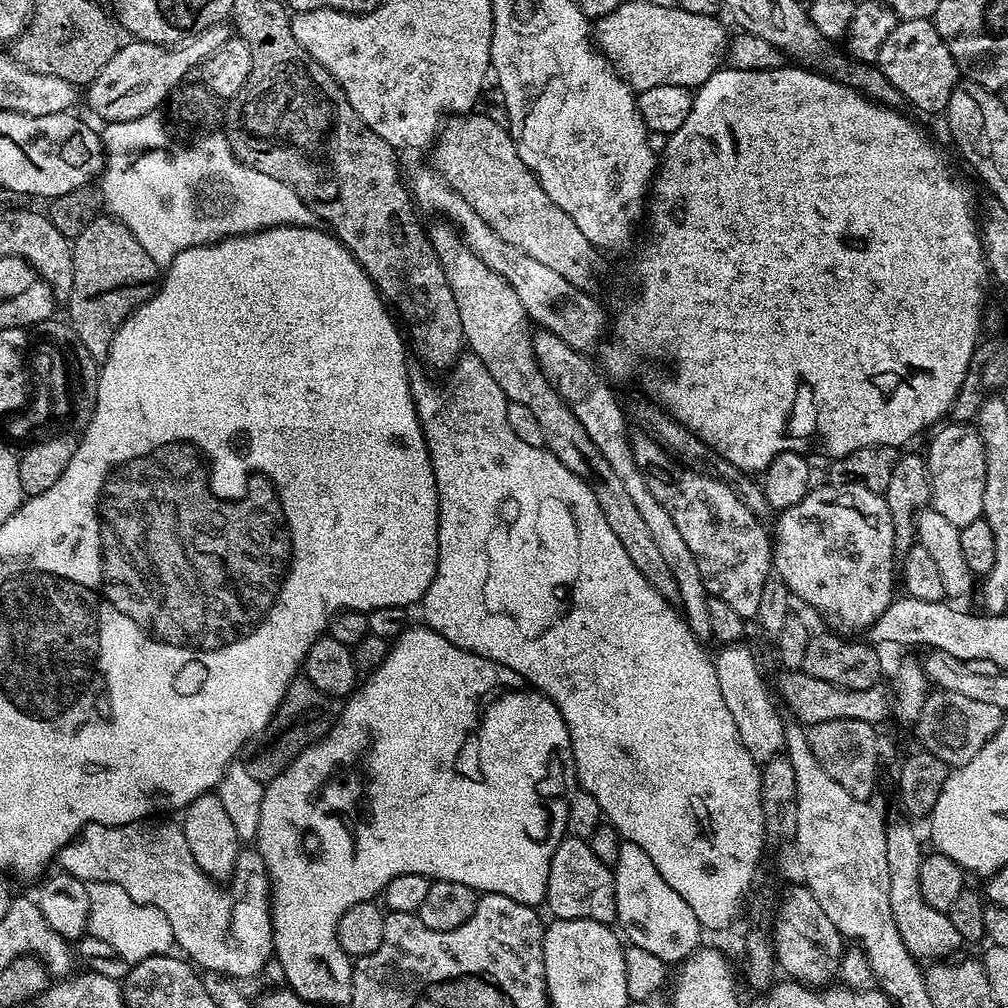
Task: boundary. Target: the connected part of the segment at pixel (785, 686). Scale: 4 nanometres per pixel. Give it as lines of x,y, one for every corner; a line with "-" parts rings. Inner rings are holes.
784,670
781,673
776,680
776,688
774,684
775,695
793,719
804,726
835,720
853,720
876,726
879,725
879,720
886,719
892,712
893,699
889,689
884,689
883,683
870,686
866,690
846,690
830,682
822,682
822,678
814,678
802,670

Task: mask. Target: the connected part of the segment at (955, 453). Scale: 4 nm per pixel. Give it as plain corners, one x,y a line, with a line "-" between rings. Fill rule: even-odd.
948,422
940,430
941,432
929,442
928,452
926,451
928,474
932,477
930,507
942,514
942,518
954,522
956,528
962,529
970,526
970,522
983,517
986,450
983,448
978,428
972,424

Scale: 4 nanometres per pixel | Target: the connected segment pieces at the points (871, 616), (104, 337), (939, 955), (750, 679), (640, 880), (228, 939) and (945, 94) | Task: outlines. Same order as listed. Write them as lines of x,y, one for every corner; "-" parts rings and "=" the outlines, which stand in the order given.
825,482
813,487
794,506
783,509
776,520
772,544
772,566
797,601
809,604
832,624
841,624
848,634
860,634
890,606
892,587
898,584
898,553
894,546
894,522
883,495
861,484
=
111,214
97,216
82,234
74,237
71,246
74,282
66,301
66,320
93,358
103,362
122,321
156,293
158,266
154,258
142,250
138,238
=
889,823
885,838
886,862
890,866
890,910
906,950
918,962
940,962
955,957
964,939
958,930
954,930
954,922
950,922
947,912
934,910
934,906
922,898
922,890
918,886
922,851
915,830
908,824
=
744,642
730,644
721,647
720,653
715,653
718,686
722,690
722,698
726,698
726,710
730,710
734,717
734,726
738,726
738,738
742,746
746,746
757,762
767,762
785,751
782,712
769,685
768,688
764,685
764,676
760,673
755,654
746,645
=
623,839
618,862
612,865
615,878
617,925
635,948
647,950
667,964
680,964
701,945
704,929
682,896
659,874
649,854
637,843
=
149,818
118,826
88,824
75,840
61,850
59,867
88,884
110,882
122,886
122,890
126,890
126,894
130,894
134,902
144,905
145,909
166,914
166,922
170,922
170,930
176,939
175,947
181,948
180,952
197,969
219,972
221,976
229,978
259,977
268,960
270,964
274,956
270,881
264,859
260,857
259,851
241,851
236,859
236,867
227,881
227,892
224,886
200,869
198,862
194,862
194,854
190,854
183,827
179,823
167,824
164,820
167,819
=
914,18
896,23
886,42
882,42
882,50
878,50
875,66
886,74
888,81
900,91
901,97
909,100
920,112
943,113
950,102
950,94
954,94
956,85
962,80
960,69
956,67
946,42
942,42
931,19

